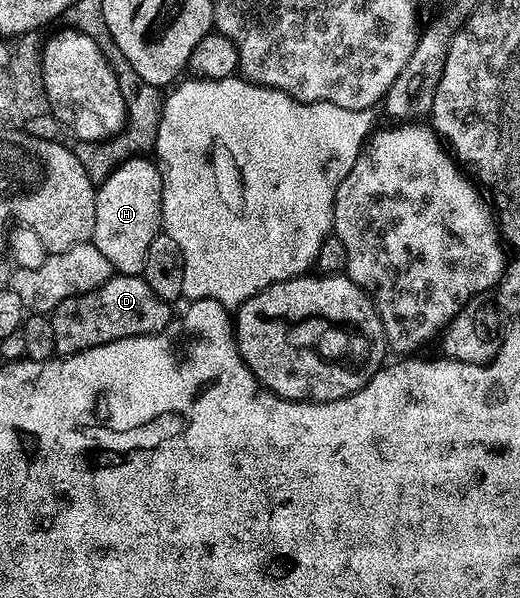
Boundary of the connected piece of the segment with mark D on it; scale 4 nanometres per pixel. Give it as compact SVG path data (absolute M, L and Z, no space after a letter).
M113 275L97 289L80 293L77 297L68 297L57 309L52 310L50 318L54 329L55 352L71 355L118 339L163 333L173 324L172 309L169 302L154 295L143 276Z

